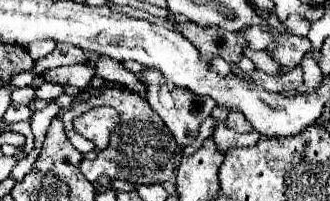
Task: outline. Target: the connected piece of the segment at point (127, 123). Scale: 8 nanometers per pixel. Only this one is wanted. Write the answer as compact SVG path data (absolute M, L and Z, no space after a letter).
M106 87L104 91L122 91L116 97L116 109L120 113L120 127L112 133L110 145L100 151L100 157L84 159L80 163L82 173L90 183L96 183L100 175L108 175L112 179L124 179L132 185L140 183L166 183L172 179L176 169L176 151L178 145L172 139L172 133L168 127L164 127L164 121L152 111L146 99L138 95L130 95L120 87Z

